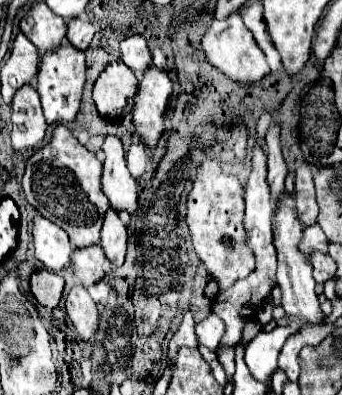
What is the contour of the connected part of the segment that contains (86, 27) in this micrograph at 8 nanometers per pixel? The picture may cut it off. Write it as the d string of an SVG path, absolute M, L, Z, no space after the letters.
M78 16L72 22L68 22L68 34L66 34L66 38L78 50L86 50L90 46L92 38L94 38L94 32L96 32L94 24L90 20Z

